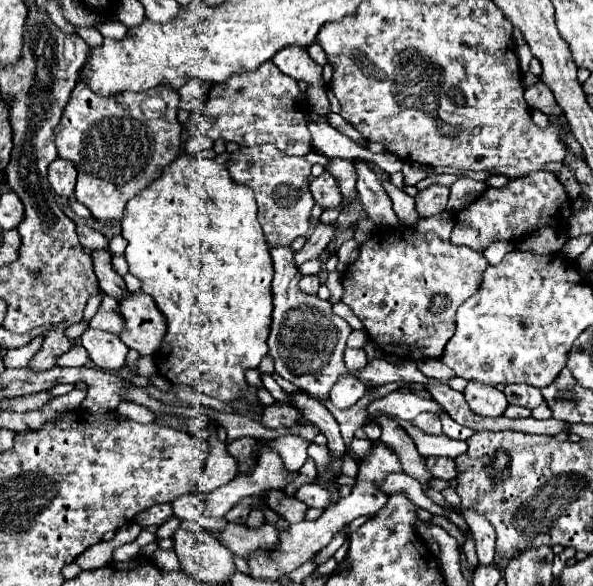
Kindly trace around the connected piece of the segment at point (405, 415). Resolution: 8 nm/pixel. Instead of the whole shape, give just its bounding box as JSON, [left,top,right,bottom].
[368,391,442,421]

